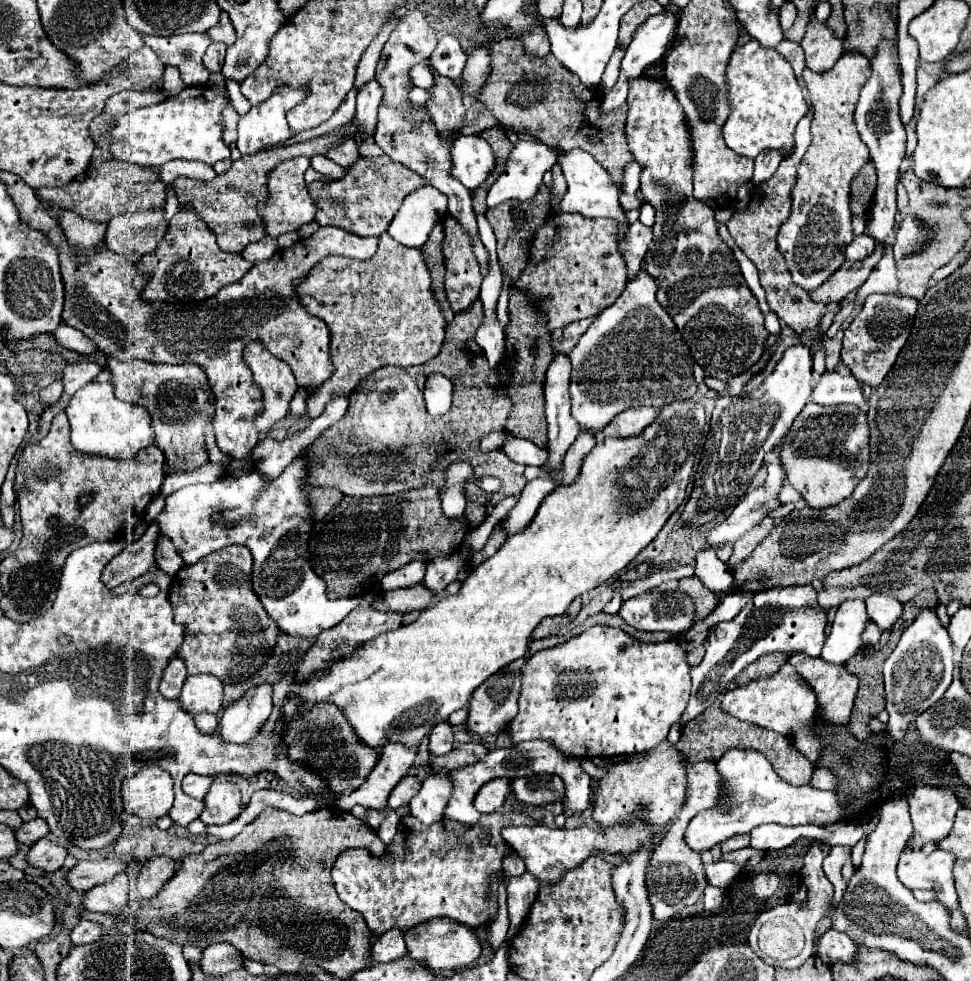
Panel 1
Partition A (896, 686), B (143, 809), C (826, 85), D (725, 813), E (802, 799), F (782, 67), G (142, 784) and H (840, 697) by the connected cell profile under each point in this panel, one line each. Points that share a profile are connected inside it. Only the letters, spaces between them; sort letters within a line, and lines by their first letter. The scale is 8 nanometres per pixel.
A
B G
C
D E
F
H

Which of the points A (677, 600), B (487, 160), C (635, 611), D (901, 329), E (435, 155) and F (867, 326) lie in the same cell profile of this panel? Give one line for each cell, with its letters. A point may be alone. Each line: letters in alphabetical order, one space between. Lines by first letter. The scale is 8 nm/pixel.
A C
B
D F
E

